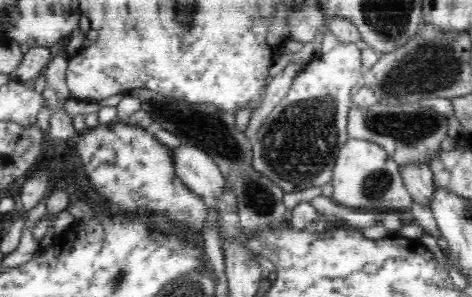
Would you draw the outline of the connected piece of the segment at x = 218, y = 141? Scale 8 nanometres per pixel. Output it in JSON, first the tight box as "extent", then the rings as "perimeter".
{"extent":[127,88,289,231],"perimeter":[[[136,88],[127,93],[139,99],[140,109],[151,116],[155,127],[174,134],[181,145],[197,147],[212,155],[235,193],[238,216],[245,231],[254,231],[287,219],[289,210],[283,205],[286,192],[252,167],[252,143],[237,130],[233,111],[207,103],[189,103],[145,88]]]}

